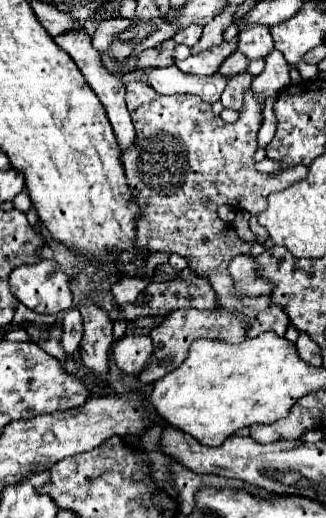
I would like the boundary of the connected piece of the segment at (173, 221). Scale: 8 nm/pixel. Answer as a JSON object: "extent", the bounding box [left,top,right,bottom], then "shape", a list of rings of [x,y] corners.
{"extent":[122,81,308,335],"shape":[[[130,81],[126,83],[126,105],[132,117],[132,123],[138,133],[138,145],[130,149],[130,153],[122,155],[122,165],[126,171],[126,181],[132,191],[134,203],[140,207],[140,215],[136,219],[136,239],[134,247],[136,249],[146,249],[150,253],[162,251],[162,253],[178,253],[188,261],[188,267],[192,273],[198,277],[204,277],[216,291],[218,304],[226,309],[230,305],[236,305],[240,313],[244,313],[250,321],[248,335],[260,335],[266,331],[274,331],[276,335],[284,335],[290,319],[278,305],[270,303],[268,297],[243,297],[234,299],[233,281],[228,275],[228,263],[236,255],[256,255],[262,253],[262,245],[258,243],[244,243],[236,233],[232,225],[226,225],[222,219],[218,219],[216,209],[220,205],[230,205],[239,210],[248,211],[252,215],[258,216],[267,207],[267,197],[274,191],[280,191],[286,185],[292,185],[306,177],[308,169],[304,165],[294,165],[288,167],[280,173],[260,173],[254,169],[254,153],[258,149],[256,145],[256,133],[262,125],[262,105],[252,97],[250,89],[246,91],[246,101],[244,109],[239,112],[238,121],[228,125],[220,121],[220,117],[212,115],[210,105],[206,105],[200,97],[194,95],[170,95],[164,97],[156,93],[150,85],[144,81]]]}

